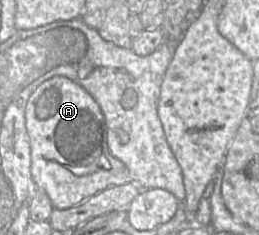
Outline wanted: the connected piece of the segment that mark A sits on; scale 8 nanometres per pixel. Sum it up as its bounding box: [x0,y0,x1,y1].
[25,76,132,209]

